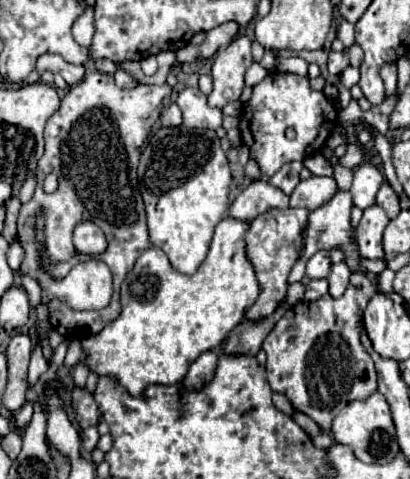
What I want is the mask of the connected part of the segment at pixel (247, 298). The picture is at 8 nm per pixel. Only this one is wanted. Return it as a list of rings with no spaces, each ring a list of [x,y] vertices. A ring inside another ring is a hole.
[[[233,217],[223,219],[213,235],[211,249],[193,275],[177,273],[167,255],[157,249],[149,247],[135,263],[133,271],[125,277],[121,285],[121,315],[109,323],[101,333],[91,335],[81,341],[85,351],[85,363],[97,375],[115,377],[131,395],[141,395],[147,385],[161,383],[161,385],[175,385],[187,375],[189,365],[209,349],[219,347],[231,329],[243,321],[245,311],[257,301],[259,297],[259,281],[255,269],[245,253],[245,233],[249,229],[247,221],[239,221]]]

